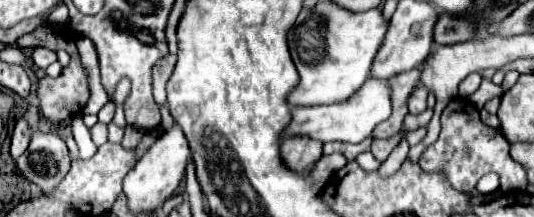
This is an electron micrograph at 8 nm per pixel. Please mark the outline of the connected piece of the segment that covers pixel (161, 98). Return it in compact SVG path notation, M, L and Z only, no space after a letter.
M169 54L169 56L161 58L161 60L157 62L157 66L153 68L153 96L155 96L157 106L167 104L165 86L167 86L167 82L169 82L171 74L173 74L175 62L177 62L177 56L175 56L175 54Z

